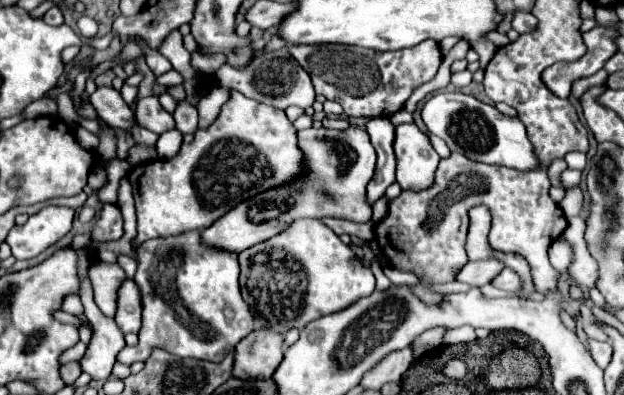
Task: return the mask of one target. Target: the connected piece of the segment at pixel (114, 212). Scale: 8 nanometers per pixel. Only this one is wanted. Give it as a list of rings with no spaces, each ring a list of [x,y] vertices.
[[[104,204],[92,228],[92,240],[110,242],[110,240],[118,240],[122,234],[124,234],[124,220],[120,208],[116,204]]]

